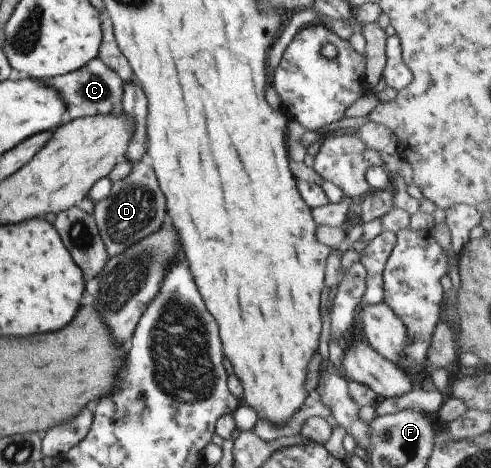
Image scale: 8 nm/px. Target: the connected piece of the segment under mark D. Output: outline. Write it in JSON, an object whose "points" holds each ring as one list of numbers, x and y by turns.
{"points":[[146,154,141,156,139,162,133,164,131,172,123,180,112,183,109,195,94,203,92,212,108,258,155,234,163,224,165,214,165,198]]}

